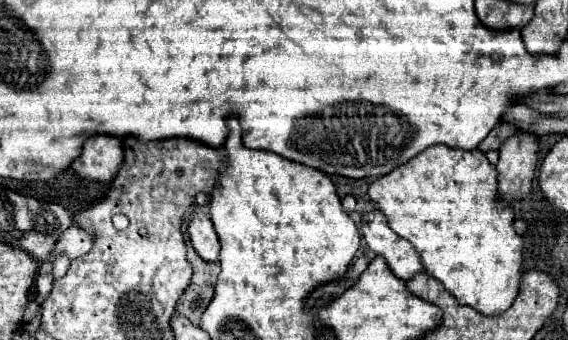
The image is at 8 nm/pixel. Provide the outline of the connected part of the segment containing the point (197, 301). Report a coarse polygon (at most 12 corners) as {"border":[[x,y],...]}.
{"border":[[189,241],[194,278],[176,310],[192,324],[212,300],[220,264],[202,262]]}

